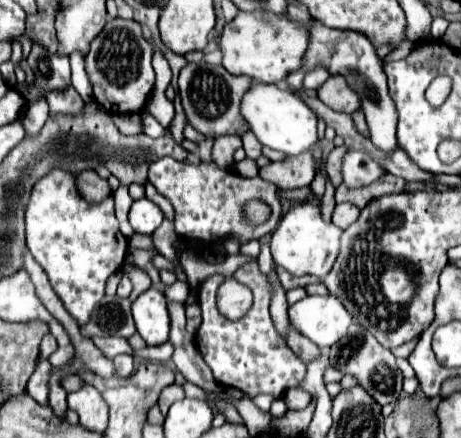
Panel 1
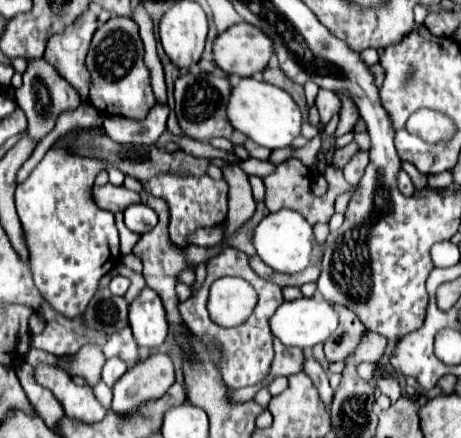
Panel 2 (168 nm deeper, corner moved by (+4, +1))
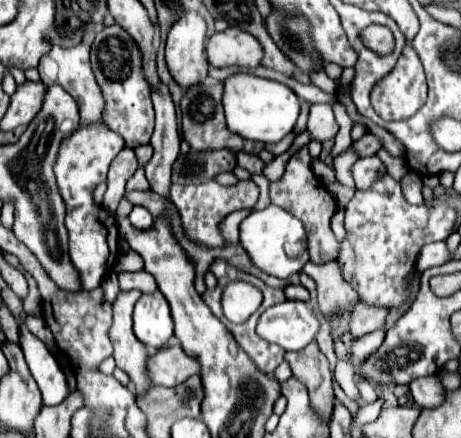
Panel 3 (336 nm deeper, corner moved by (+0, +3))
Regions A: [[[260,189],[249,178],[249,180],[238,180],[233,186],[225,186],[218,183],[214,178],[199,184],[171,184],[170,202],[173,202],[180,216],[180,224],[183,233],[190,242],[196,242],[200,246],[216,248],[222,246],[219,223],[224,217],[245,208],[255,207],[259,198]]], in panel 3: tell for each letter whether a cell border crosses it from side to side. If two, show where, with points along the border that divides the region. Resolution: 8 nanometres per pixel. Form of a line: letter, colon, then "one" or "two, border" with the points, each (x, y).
A: one

